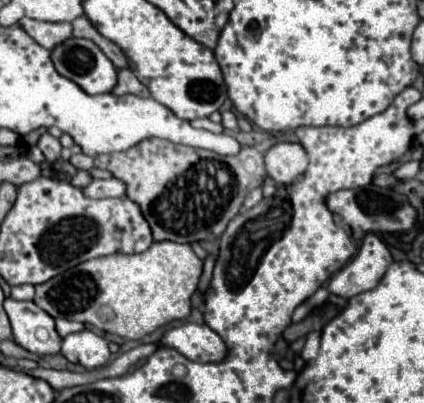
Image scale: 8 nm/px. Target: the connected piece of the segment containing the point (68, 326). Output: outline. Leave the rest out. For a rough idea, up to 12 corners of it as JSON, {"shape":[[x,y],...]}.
{"shape":[[56,319],[60,337],[84,331],[84,323]]}

